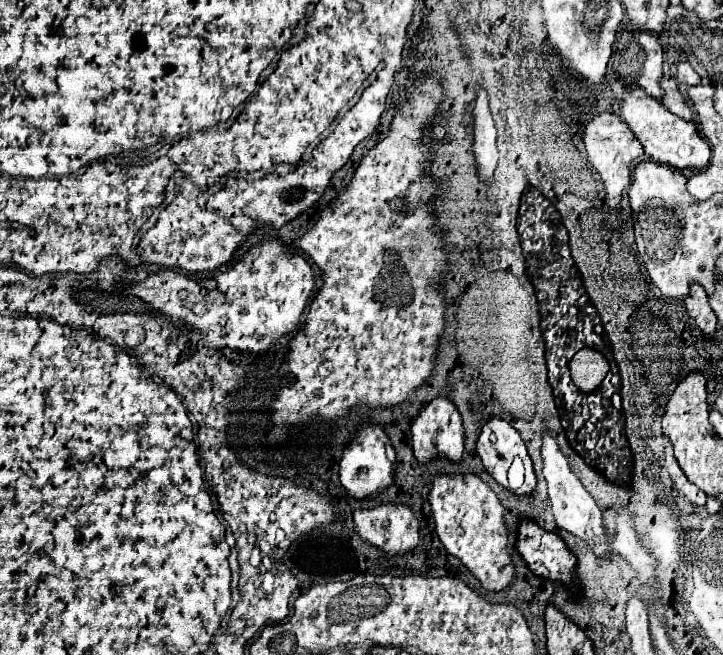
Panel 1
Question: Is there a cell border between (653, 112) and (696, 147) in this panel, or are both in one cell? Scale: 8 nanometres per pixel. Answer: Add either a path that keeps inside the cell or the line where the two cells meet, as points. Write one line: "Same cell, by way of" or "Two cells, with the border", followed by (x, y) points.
Same cell, by way of (667, 144), (696, 143)

